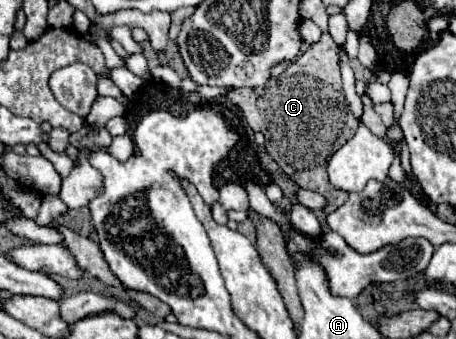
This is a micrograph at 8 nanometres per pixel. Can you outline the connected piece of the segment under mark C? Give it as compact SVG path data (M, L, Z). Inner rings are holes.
M323 33L279 79L269 79L265 87L231 89L227 97L243 111L249 127L265 135L265 149L277 165L299 187L317 191L329 199L325 213L335 211L347 199L347 193L335 189L325 175L331 155L357 131L357 119L347 107L341 89L337 47L329 33Z

